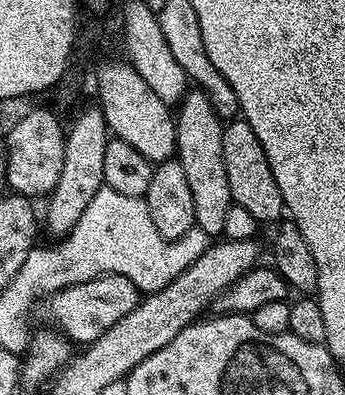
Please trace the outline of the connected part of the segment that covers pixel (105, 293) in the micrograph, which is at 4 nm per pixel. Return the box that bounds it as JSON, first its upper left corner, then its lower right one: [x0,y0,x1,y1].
[47,273,139,343]

